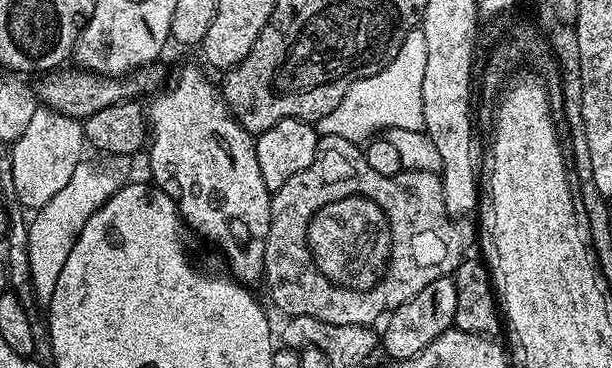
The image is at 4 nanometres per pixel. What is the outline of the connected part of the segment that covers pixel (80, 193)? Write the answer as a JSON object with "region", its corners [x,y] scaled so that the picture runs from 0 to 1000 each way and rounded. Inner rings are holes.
{"region":[[[190,418],[167,432],[170,440],[144,440],[134,435],[121,459],[119,478],[113,486],[113,500],[87,533],[70,563],[59,568],[47,603],[46,620],[46,717],[51,742],[49,772],[56,788],[59,823],[75,826],[87,815],[87,793],[93,785],[93,758],[100,753],[100,728],[106,728],[106,704],[113,698],[113,685],[119,685],[119,663],[126,663],[126,641],[132,641],[132,620],[145,609],[145,587],[158,576],[178,541],[181,541],[198,508],[208,503],[214,473],[216,432],[206,418]]]}

